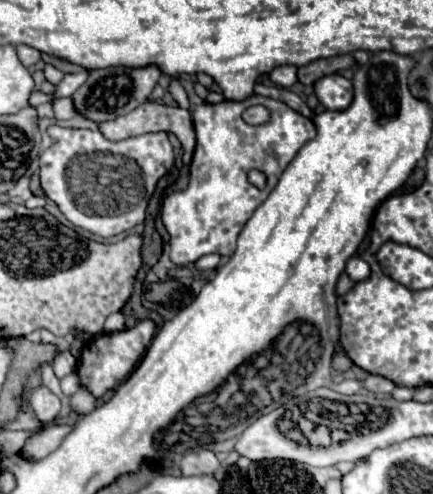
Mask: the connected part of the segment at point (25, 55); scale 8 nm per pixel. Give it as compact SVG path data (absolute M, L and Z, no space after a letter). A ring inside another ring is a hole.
M22 44L22 46L16 46L16 50L18 50L18 58L20 58L20 62L24 66L32 66L32 64L36 64L40 60L40 50L36 50L32 46Z

